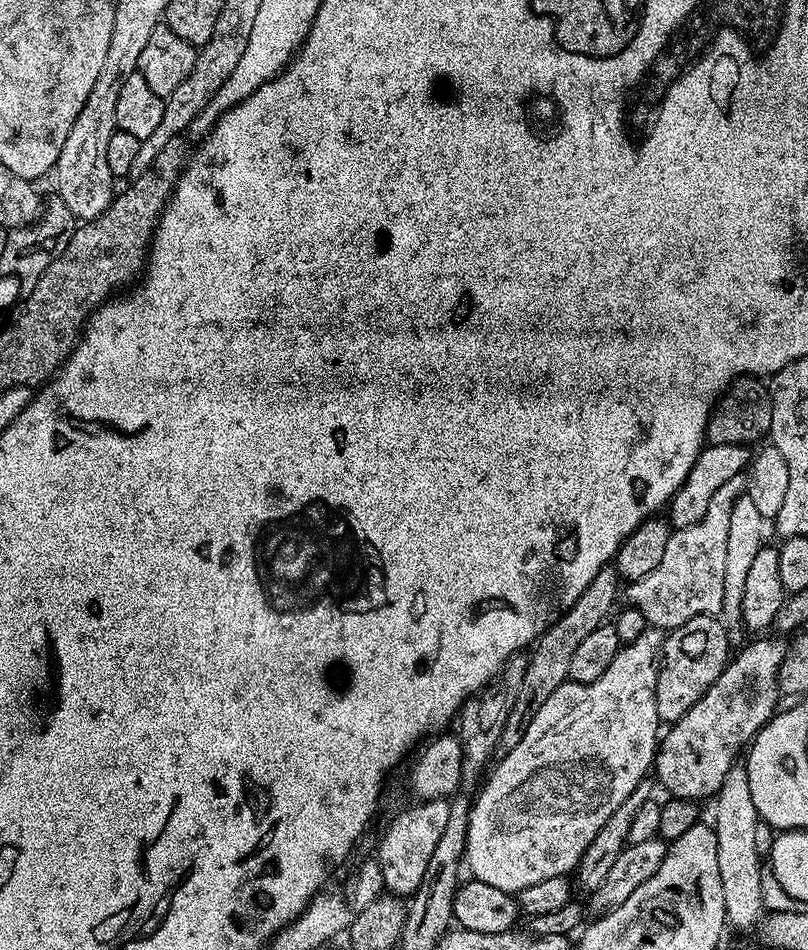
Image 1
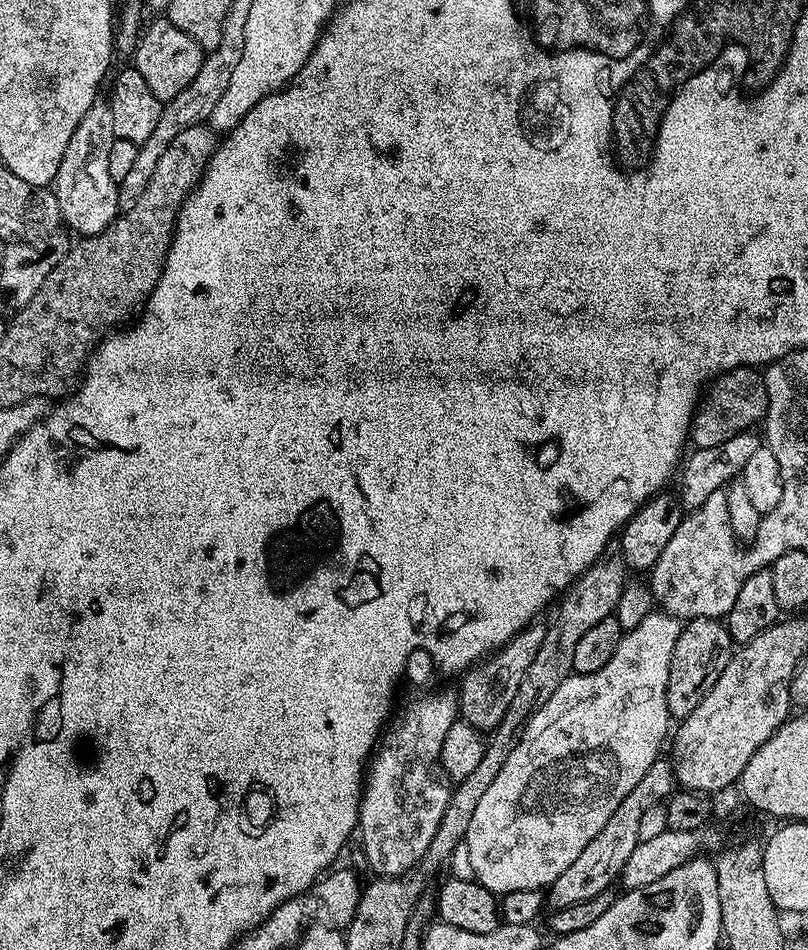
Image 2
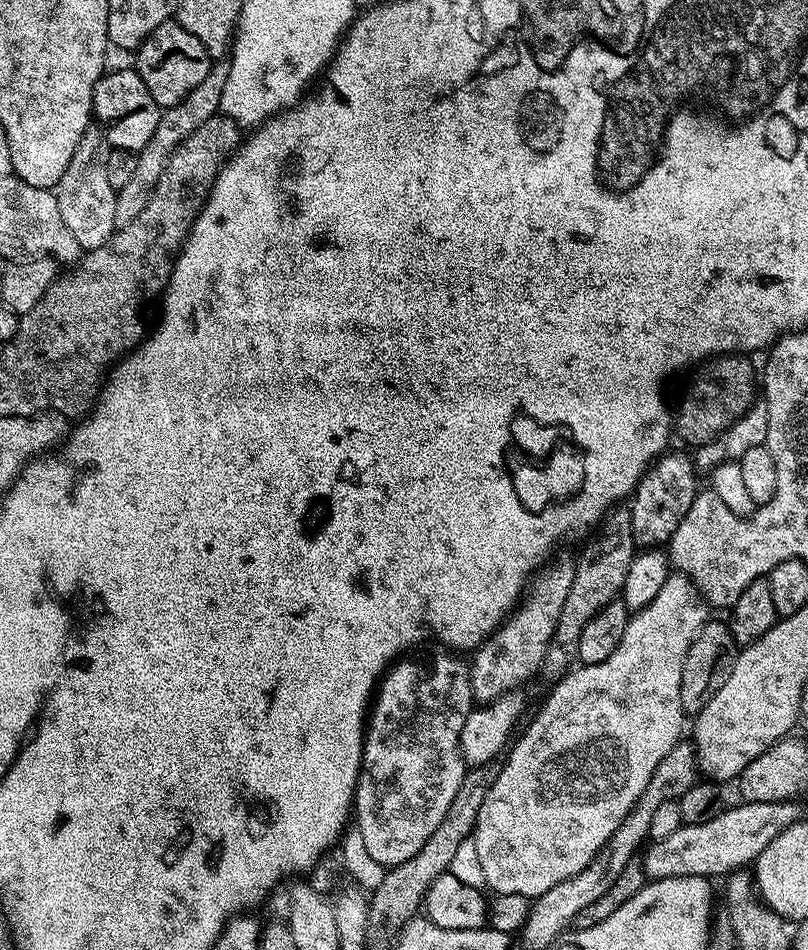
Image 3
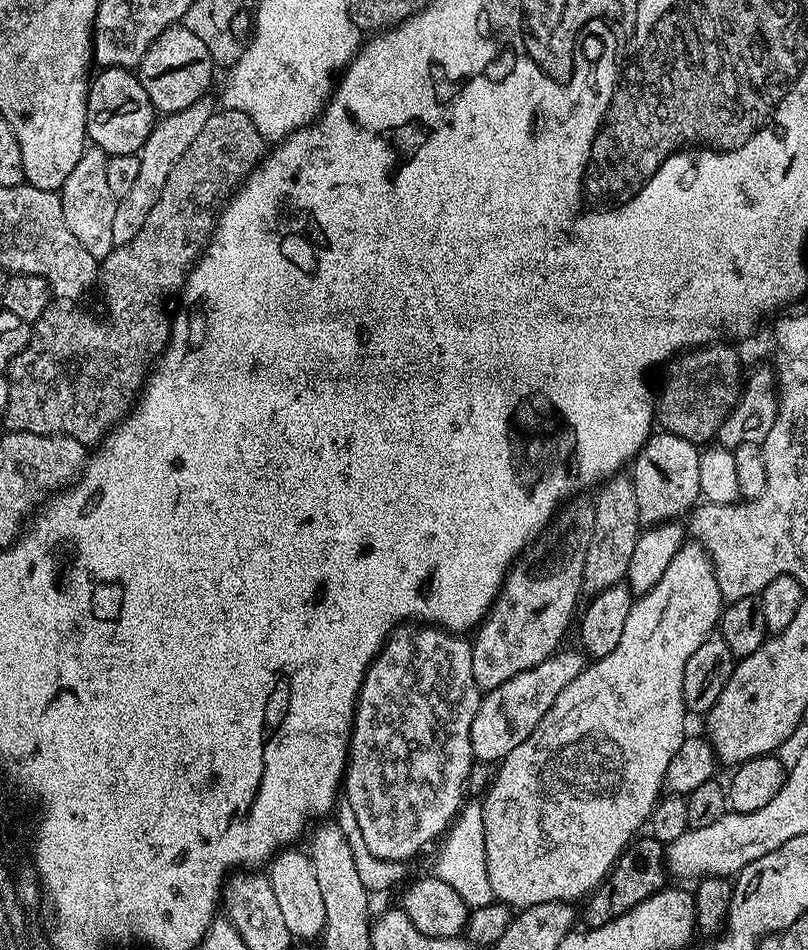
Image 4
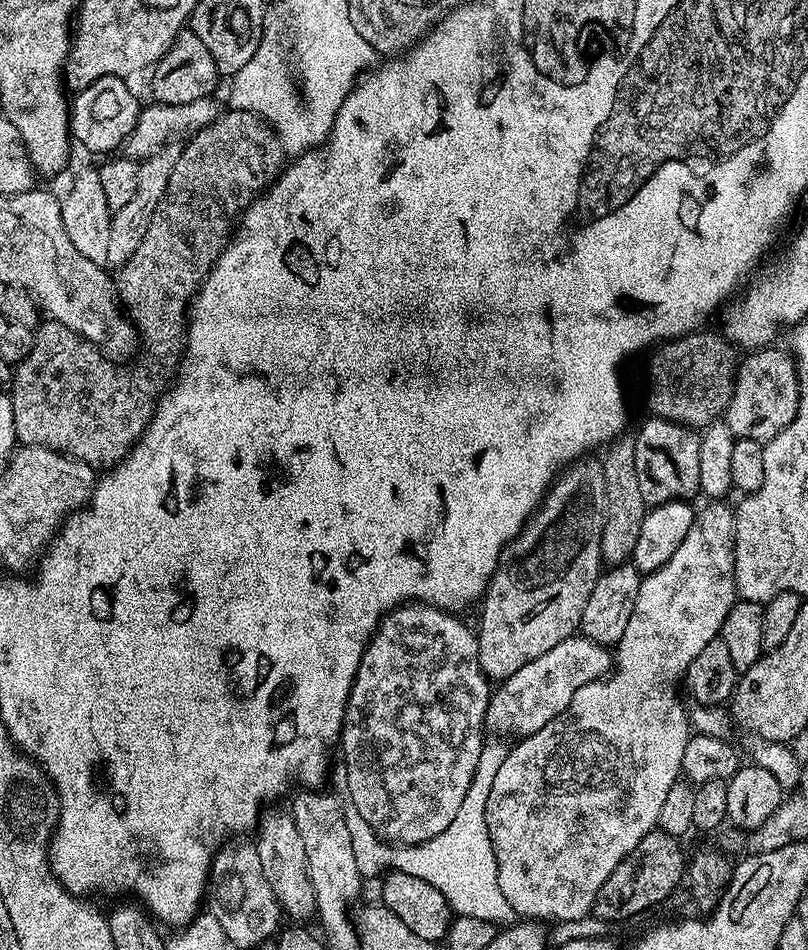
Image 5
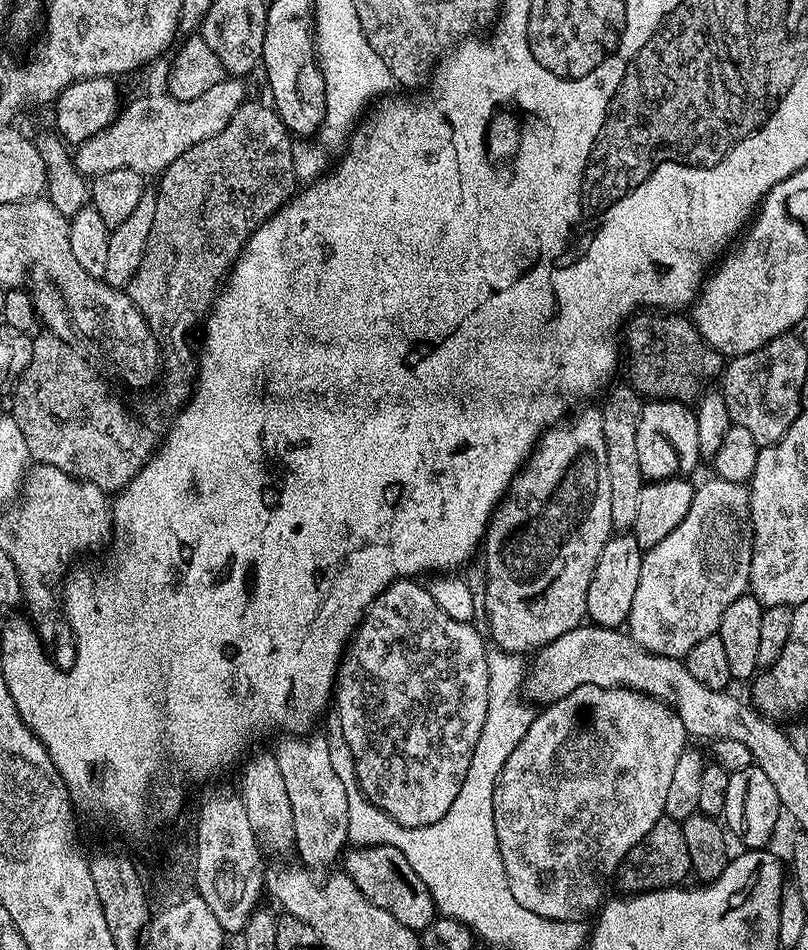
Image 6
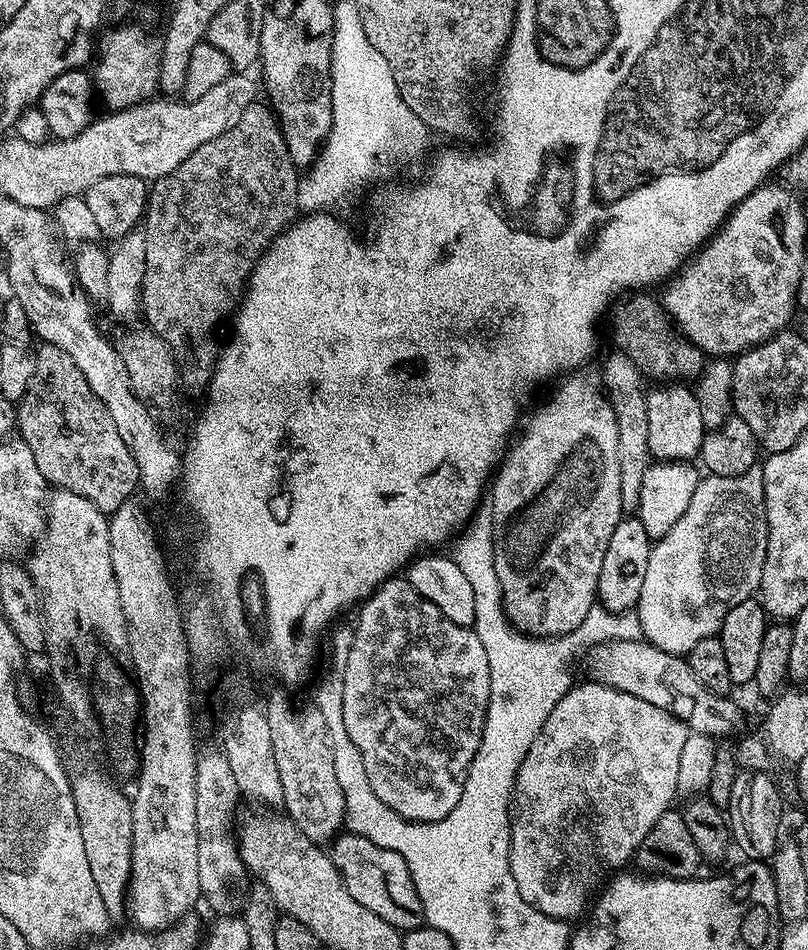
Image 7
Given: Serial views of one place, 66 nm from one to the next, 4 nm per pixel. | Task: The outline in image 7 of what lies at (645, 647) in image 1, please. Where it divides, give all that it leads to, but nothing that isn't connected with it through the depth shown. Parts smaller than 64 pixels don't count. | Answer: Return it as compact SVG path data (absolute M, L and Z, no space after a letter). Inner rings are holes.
M755 467L746 470L746 474L737 476L705 475L700 481L698 490L694 490L694 498L690 498L690 506L686 506L686 514L682 514L682 518L678 518L678 522L674 522L674 530L670 530L670 534L666 534L653 543L650 562L646 562L646 578L642 581L642 594L638 598L634 611L640 617L640 631L643 639L653 644L658 650L676 656L684 656L690 650L694 650L694 646L698 646L698 642L702 642L707 636L719 633L723 619L726 618L726 614L730 613L732 607L749 599L759 589L768 545L768 518L764 510L764 487L760 471L759 467ZM577 683L571 687L568 693L554 706L550 716L546 718L545 724L534 738L534 746L530 746L526 758L520 764L516 775L514 795L510 801L510 874L514 874L514 882L518 885L518 894L522 894L522 898L530 906L542 910L542 914L555 920L569 922L575 921L575 916L580 911L583 913L589 907L594 893L605 883L609 874L623 869L625 867L623 864L627 860L629 863L635 857L636 848L650 834L650 830L658 822L658 818L662 817L664 811L673 807L672 800L677 799L678 761L682 755L682 745L685 744L689 734L685 724L678 717L671 716L666 710L658 710L658 706L650 706L650 702L642 702L642 698L634 698L634 694L607 688L604 684L587 683Z

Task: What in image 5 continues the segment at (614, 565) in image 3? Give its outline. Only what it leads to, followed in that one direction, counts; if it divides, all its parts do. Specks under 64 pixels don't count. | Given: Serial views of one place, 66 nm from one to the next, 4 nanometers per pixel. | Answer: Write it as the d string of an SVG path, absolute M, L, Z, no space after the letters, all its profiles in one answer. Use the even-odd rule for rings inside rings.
M628 436L617 437L608 447L607 454L602 458L604 470L604 481L606 490L604 491L604 522L602 532L602 542L600 543L601 559L609 565L625 563L632 555L632 550L638 542L639 531L642 530L642 518L648 509L645 499L642 498L642 490L639 489L638 472L635 469L634 446L635 439Z

